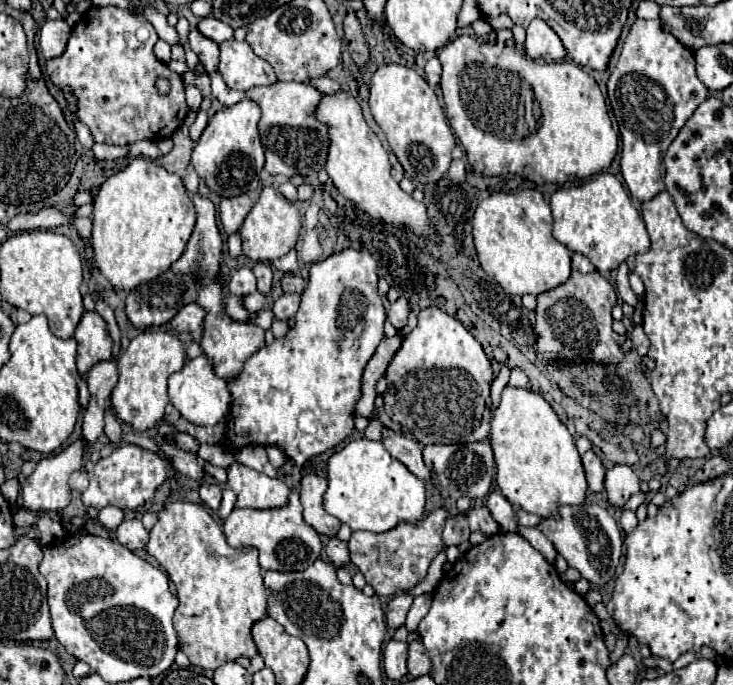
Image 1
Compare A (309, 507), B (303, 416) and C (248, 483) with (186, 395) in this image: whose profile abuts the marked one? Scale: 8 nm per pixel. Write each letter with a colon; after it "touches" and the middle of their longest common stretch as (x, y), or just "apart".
A: apart
B: touches (231, 402)
C: apart

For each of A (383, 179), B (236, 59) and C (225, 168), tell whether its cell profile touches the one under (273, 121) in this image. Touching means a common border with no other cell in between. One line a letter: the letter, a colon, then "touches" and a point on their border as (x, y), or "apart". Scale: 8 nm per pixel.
A: touches (325, 127)
B: touches (264, 85)
C: touches (258, 129)

